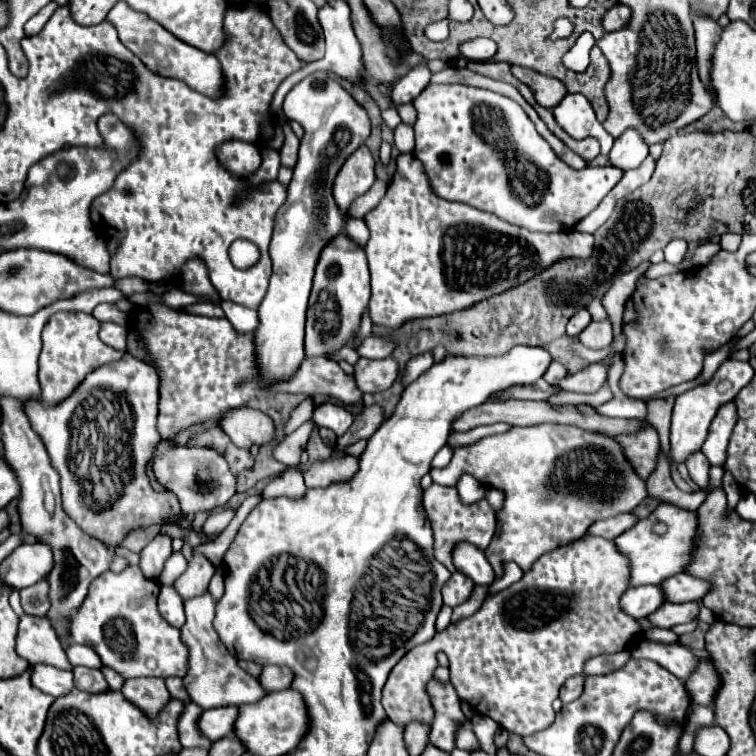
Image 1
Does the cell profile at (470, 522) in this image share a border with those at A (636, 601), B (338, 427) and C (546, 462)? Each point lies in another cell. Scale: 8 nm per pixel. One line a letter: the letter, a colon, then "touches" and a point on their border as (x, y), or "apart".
A: apart
B: apart
C: touches (443, 483)

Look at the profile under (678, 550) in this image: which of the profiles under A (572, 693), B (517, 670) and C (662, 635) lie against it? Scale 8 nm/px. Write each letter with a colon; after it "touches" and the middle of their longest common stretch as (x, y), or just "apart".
A: apart
B: touches (628, 559)
C: apart

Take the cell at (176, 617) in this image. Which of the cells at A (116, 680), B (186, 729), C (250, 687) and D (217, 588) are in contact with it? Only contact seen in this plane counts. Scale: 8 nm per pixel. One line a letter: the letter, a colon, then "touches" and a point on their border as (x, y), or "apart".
A: apart
B: apart
C: touches (184, 614)
D: apart

